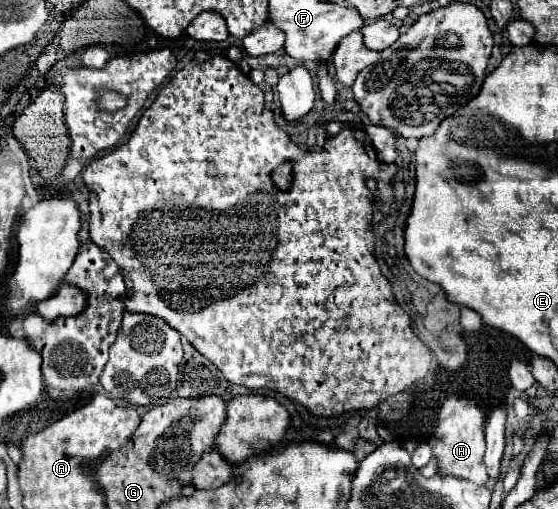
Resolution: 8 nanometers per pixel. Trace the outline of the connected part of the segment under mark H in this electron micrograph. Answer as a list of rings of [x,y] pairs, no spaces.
[[[454,395],[442,403],[438,413],[438,425],[434,429],[434,439],[430,441],[432,457],[436,459],[440,475],[468,479],[476,485],[484,485],[488,481],[488,473],[484,465],[484,451],[486,451],[484,421],[486,421],[486,415],[478,407],[478,403],[474,403],[468,397]]]

